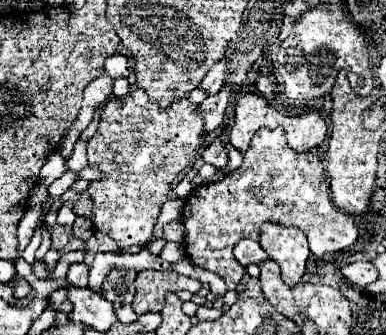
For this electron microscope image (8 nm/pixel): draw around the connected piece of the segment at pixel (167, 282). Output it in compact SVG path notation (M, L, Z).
M143 270L137 274L135 288L137 288L137 292L135 292L135 300L133 300L133 310L137 314L145 314L145 312L161 312L167 292L189 290L195 294L195 292L199 292L201 282L181 276L173 270L165 270L165 272Z

